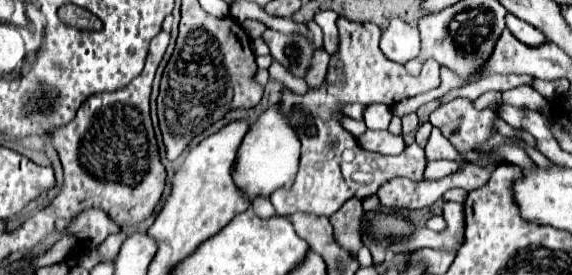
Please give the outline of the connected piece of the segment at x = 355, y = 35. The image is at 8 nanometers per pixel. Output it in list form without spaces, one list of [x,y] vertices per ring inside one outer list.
[[[345,18],[337,20],[341,46],[339,52],[331,56],[329,72],[321,88],[311,88],[305,96],[297,96],[285,88],[281,108],[289,122],[295,126],[299,140],[303,144],[301,150],[301,166],[297,180],[289,190],[277,190],[271,194],[271,202],[279,216],[291,216],[295,212],[307,212],[317,216],[335,214],[349,198],[369,198],[377,194],[377,190],[397,178],[421,180],[425,172],[425,154],[419,144],[409,144],[397,156],[377,156],[375,152],[365,152],[357,148],[353,136],[341,128],[341,114],[337,112],[337,104],[385,104],[393,106],[401,100],[423,94],[439,86],[439,64],[435,60],[425,60],[421,72],[417,76],[409,74],[403,64],[391,62],[379,50],[381,30],[365,22],[365,44],[361,42],[363,24],[349,22]]]

